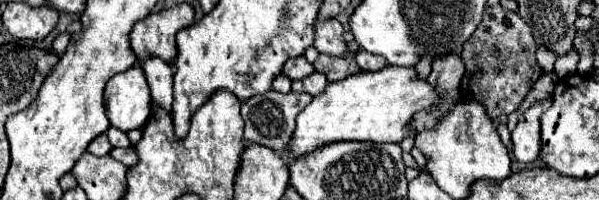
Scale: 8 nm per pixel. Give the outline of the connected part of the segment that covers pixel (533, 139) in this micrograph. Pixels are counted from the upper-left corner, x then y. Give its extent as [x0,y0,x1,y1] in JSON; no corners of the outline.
[511,98,553,164]

